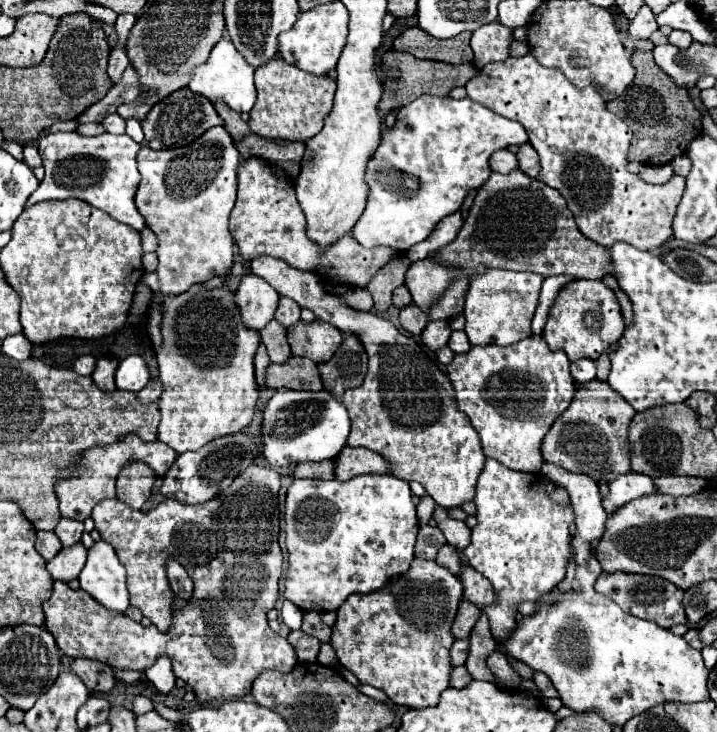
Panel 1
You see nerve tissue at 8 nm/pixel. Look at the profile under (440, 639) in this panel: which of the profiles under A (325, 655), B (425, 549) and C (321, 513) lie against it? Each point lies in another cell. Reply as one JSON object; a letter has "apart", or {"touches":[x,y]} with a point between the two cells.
{"A":{"touches":[335,653]},"B":{"touches":[424,558]},"C":{"touches":[375,589]}}

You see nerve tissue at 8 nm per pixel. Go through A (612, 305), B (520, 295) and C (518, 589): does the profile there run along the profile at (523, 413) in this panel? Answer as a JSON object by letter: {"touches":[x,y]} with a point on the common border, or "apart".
{"A":{"touches":[555,350]},"B":{"touches":[501,345]},"C":{"touches":[509,467]}}

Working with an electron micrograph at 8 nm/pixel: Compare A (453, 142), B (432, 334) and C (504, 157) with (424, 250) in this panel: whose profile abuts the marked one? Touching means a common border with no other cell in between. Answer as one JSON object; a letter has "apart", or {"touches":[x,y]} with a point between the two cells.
{"A":{"touches":[432,230]},"B":"apart","C":"apart"}

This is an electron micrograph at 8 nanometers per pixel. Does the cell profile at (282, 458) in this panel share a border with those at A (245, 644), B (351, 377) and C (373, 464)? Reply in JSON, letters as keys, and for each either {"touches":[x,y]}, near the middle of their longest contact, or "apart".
{"A":{"touches":[271,466]},"B":{"touches":[332,393]},"C":{"touches":[340,451]}}

